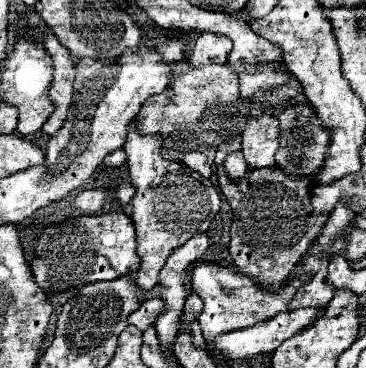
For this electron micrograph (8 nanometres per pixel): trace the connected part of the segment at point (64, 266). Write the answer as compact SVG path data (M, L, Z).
M122 211L102 215L80 215L48 227L36 243L36 257L30 263L34 281L48 291L64 291L96 281L110 281L134 275L140 267L132 219Z

